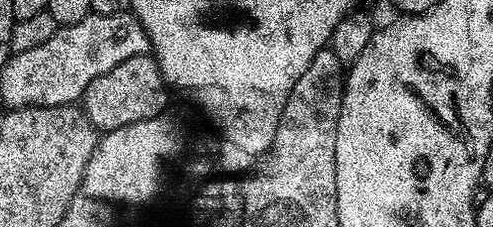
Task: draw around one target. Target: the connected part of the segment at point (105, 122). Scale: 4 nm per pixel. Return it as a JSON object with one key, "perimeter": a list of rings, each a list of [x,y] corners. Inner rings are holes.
{"perimeter":[[[147,53],[128,57],[128,61],[116,65],[116,69],[108,69],[104,77],[96,77],[96,81],[92,81],[92,85],[88,85],[82,95],[80,106],[95,131],[105,133],[163,114],[167,110],[166,102],[170,99],[166,90],[168,84],[162,70],[158,68],[157,59],[153,54]]]}

